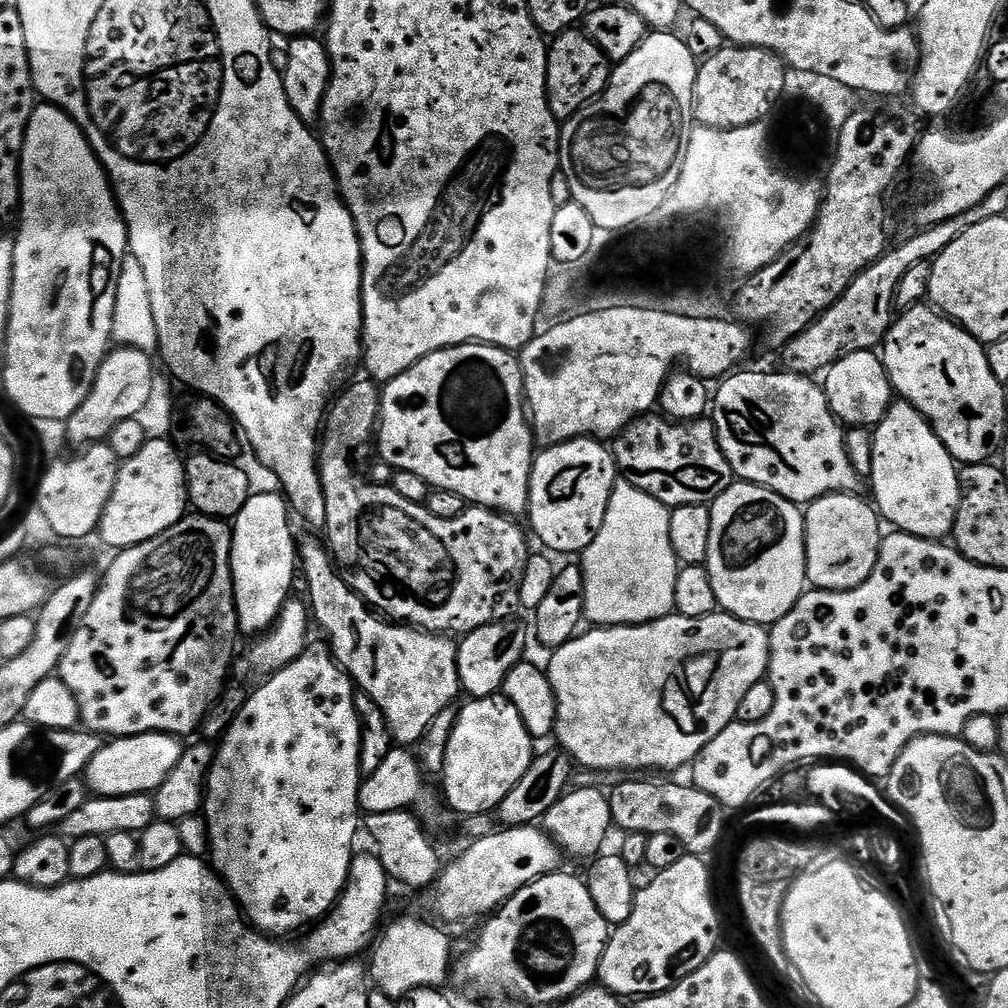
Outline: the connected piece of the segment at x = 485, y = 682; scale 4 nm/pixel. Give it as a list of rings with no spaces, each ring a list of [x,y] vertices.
[[[519,619],[499,620],[467,633],[459,641],[456,649],[460,687],[472,698],[497,695],[504,687],[506,674],[514,670],[516,664],[525,659],[524,651],[528,648],[530,632],[519,624]]]

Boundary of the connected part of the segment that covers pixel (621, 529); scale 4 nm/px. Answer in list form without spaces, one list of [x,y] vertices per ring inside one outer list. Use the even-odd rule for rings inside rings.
[[[617,483],[606,522],[578,563],[584,575],[584,615],[593,625],[645,624],[673,615],[674,586],[681,565],[670,546],[670,509],[633,484]]]

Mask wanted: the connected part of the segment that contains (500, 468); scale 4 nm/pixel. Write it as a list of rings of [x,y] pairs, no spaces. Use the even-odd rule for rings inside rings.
[[[456,344],[422,358],[383,385],[380,423],[374,441],[379,459],[396,472],[418,474],[433,489],[454,490],[472,506],[520,518],[528,510],[534,433],[526,411],[524,375],[513,353],[493,344]]]

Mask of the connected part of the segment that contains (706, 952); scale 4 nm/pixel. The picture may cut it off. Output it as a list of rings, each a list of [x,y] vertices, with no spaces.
[[[686,854],[674,866],[661,868],[648,885],[636,893],[634,910],[624,924],[615,925],[609,935],[608,945],[600,959],[599,987],[608,988],[621,998],[643,998],[670,990],[682,978],[694,974],[713,952],[720,936],[720,920],[716,917],[716,904],[712,901],[712,888],[708,885],[708,868],[699,856]]]

